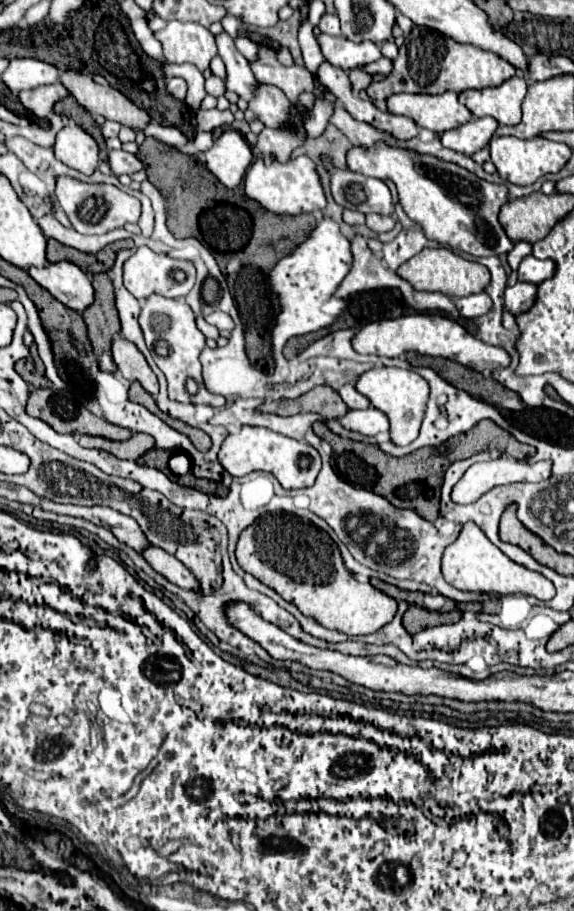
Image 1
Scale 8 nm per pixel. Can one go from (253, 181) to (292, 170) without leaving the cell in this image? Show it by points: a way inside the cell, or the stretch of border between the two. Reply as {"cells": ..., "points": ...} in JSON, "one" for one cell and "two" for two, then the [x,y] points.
{"cells":"one","points":[[272,174]]}

